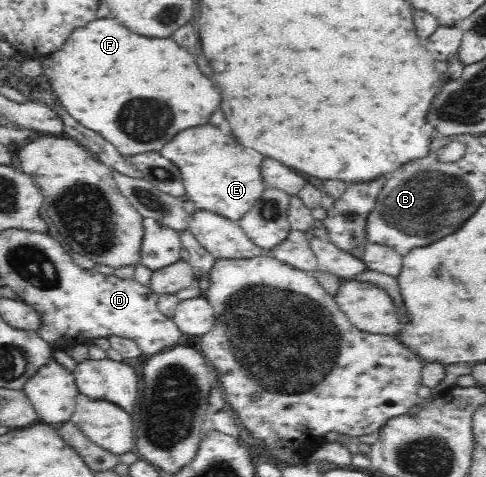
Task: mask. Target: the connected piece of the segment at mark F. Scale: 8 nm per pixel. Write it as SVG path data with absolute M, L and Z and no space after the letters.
M112 19L92 21L86 27L76 29L58 53L50 55L48 59L40 59L40 62L48 88L56 97L64 99L62 103L70 111L70 116L90 131L107 139L121 155L146 151L159 153L164 143L170 141L176 133L190 127L206 125L220 105L220 89L198 69L192 53L170 39L132 33Z

